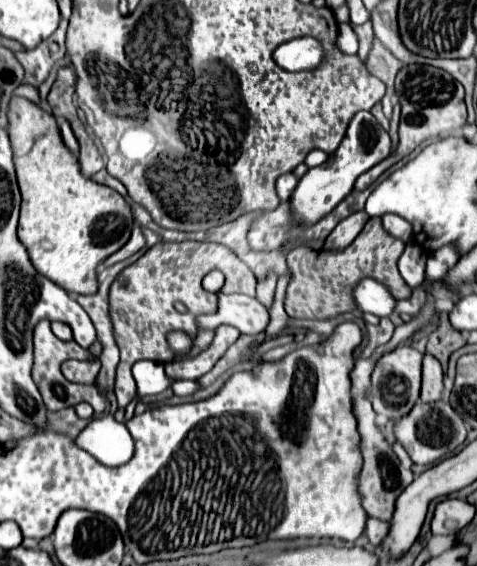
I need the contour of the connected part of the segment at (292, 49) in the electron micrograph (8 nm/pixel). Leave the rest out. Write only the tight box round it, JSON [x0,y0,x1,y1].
[274,37,326,71]

